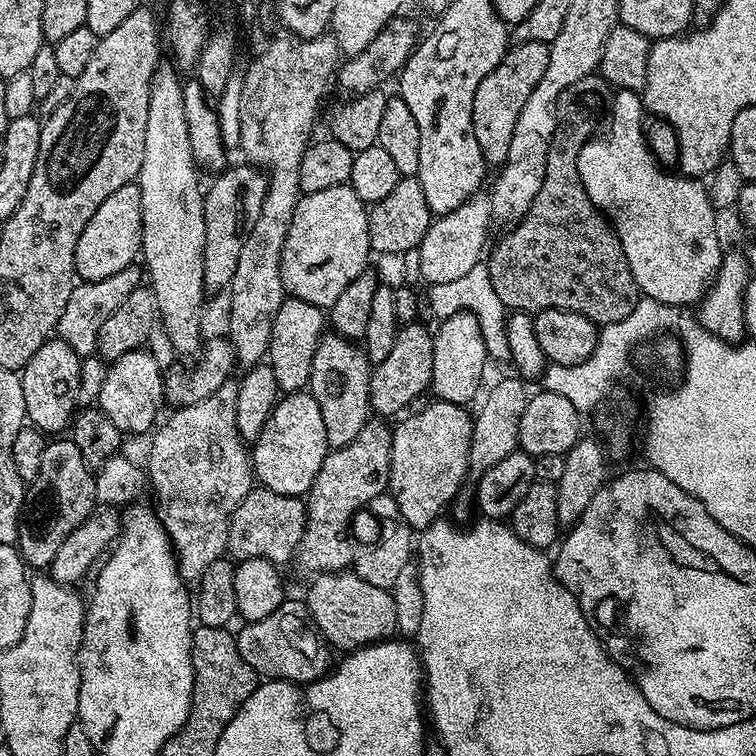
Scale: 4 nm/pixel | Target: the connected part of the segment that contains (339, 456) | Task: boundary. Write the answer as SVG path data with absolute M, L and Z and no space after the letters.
M376 418L369 419L368 425L362 434L358 434L358 438L354 438L354 442L331 449L322 462L322 470L318 470L318 478L314 478L306 493L306 530L295 559L313 568L313 573L344 570L353 563L354 551L348 541L348 527L356 511L367 506L374 497L385 495L388 486L392 428L384 424L387 423Z

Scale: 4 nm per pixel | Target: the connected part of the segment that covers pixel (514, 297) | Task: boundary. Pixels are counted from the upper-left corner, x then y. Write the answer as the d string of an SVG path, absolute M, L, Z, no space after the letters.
M593 74L574 82L574 86L567 88L558 98L556 129L552 135L550 150L546 154L546 178L542 190L538 190L530 210L526 210L526 214L505 231L508 233L496 245L491 245L486 256L494 294L498 294L505 309L529 314L551 308L570 310L574 314L590 318L598 326L603 326L626 318L626 314L630 314L630 310L634 310L634 306L640 301L642 293L634 282L634 274L630 274L630 262L626 262L626 254L622 254L622 242L618 242L616 231L608 217L596 209L594 202L590 202L582 186L582 178L578 178L576 159L580 148L594 135L592 116L588 113L587 106L580 104L580 99L587 92L604 92L609 91L609 88L610 85L603 76Z

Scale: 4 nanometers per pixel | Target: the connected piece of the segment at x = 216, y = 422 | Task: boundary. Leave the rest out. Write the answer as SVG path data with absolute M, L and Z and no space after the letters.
M235 379L227 380L217 392L210 394L210 398L202 398L202 402L197 404L177 407L164 428L157 427L150 436L152 445L148 448L146 480L150 492L152 488L156 495L156 516L170 538L172 550L176 554L176 565L186 582L199 582L206 566L227 553L228 531L234 510L238 510L242 498L246 498L246 494L254 487L250 452L246 441L238 434L238 421L234 415L236 403L238 383Z

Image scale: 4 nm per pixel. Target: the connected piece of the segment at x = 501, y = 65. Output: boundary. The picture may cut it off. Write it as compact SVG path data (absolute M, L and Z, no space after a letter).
M542 42L513 43L507 54L482 78L474 93L474 138L478 138L478 150L482 150L485 165L502 166L510 154L510 138L514 135L514 122L518 122L518 114L522 114L522 106L526 106L526 98L538 86L542 73L546 70L546 62L550 62L548 45Z

